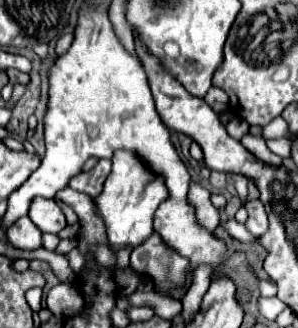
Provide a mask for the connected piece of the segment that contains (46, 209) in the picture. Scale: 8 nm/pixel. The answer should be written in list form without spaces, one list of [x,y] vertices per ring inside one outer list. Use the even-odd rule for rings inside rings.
[[[37,197],[37,201],[33,201],[33,205],[29,209],[29,219],[43,233],[59,233],[67,225],[65,215],[59,209],[59,205],[53,199],[41,199],[41,197]]]

